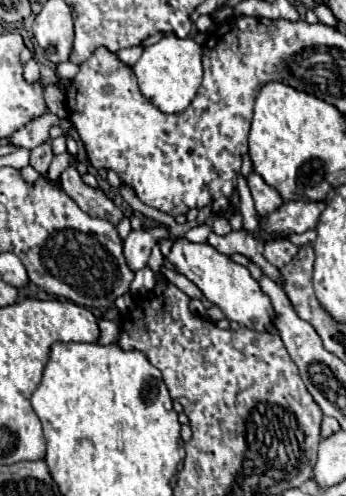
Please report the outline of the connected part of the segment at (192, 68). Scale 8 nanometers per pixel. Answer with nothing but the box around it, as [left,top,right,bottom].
[133,36,203,114]

